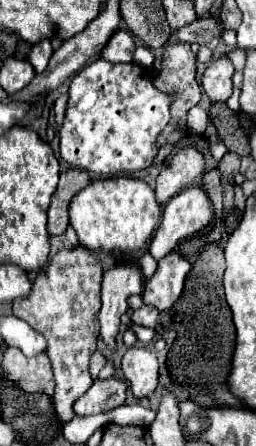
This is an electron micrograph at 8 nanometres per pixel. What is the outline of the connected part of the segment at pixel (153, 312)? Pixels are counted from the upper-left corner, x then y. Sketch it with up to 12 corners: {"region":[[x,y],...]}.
{"region":[[144,304],[134,310],[132,322],[154,328],[158,310]]}

